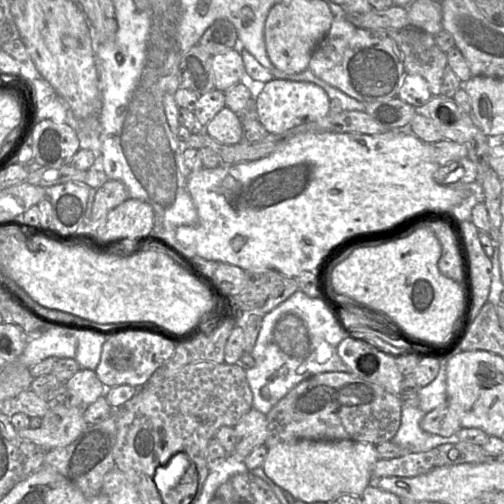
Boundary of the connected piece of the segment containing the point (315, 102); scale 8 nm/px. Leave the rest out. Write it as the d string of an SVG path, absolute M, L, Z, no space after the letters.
M273 79L266 83L255 101L260 123L270 134L284 133L300 124L316 121L330 113L331 99L314 83Z

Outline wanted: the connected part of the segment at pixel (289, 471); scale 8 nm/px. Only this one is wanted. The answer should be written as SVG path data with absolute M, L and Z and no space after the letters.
M299 439L292 442L278 443L268 449L263 463L265 474L295 500L306 503L325 502L329 503L342 495L361 497L364 490L372 481L372 470L379 459L376 445L368 442L353 440L312 440Z

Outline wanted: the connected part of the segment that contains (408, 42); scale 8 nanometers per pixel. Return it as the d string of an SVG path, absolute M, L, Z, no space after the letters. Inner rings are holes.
M412 26L404 27L398 31L398 45L403 55L406 74L422 76L427 81L432 96L441 94L443 73L448 59L446 52L437 45L434 35Z

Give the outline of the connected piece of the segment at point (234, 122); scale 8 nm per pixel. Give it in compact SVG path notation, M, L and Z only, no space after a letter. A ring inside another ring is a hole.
M224 107L205 127L205 132L224 145L234 145L244 139L244 127L241 118Z

